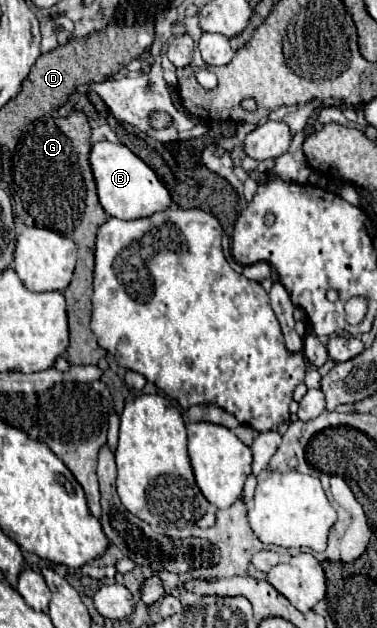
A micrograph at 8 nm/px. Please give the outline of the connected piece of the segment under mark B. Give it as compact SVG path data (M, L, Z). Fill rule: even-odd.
M109 141L93 143L91 169L97 181L99 201L107 215L117 219L141 219L151 217L157 211L165 211L171 205L171 195L165 185L157 179L155 171L147 167L129 147L115 145Z

